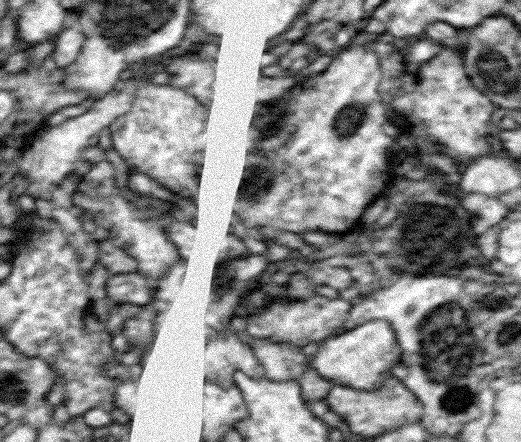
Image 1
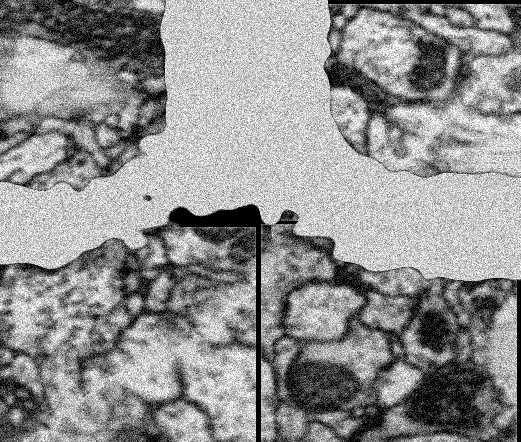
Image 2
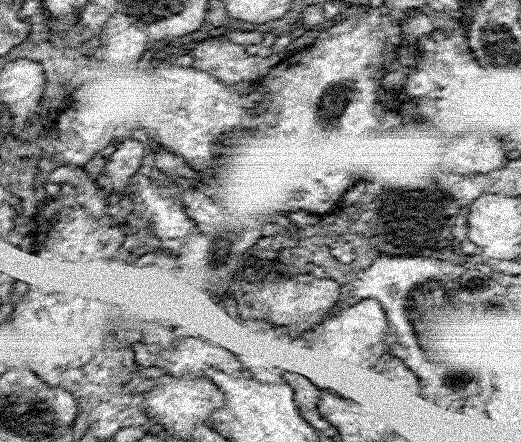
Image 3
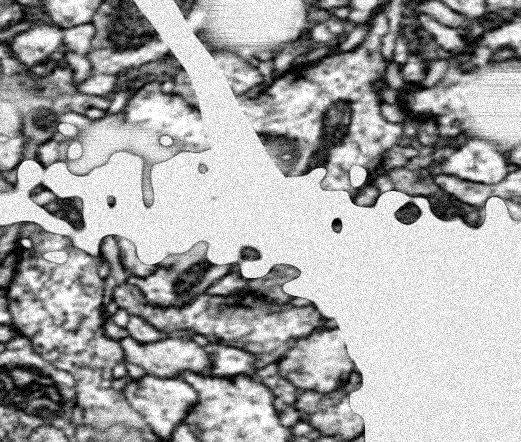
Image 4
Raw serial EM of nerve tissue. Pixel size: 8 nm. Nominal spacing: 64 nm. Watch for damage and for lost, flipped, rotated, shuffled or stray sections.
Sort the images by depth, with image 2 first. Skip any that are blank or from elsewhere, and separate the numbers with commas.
2, 4, 3, 1

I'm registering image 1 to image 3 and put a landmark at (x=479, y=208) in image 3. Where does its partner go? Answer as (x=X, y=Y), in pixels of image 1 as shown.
(x=507, y=226)

